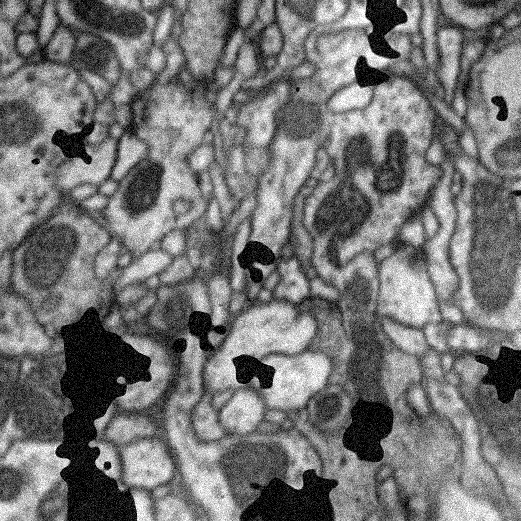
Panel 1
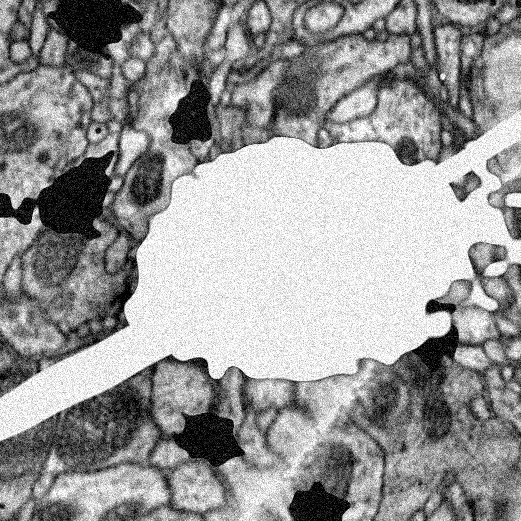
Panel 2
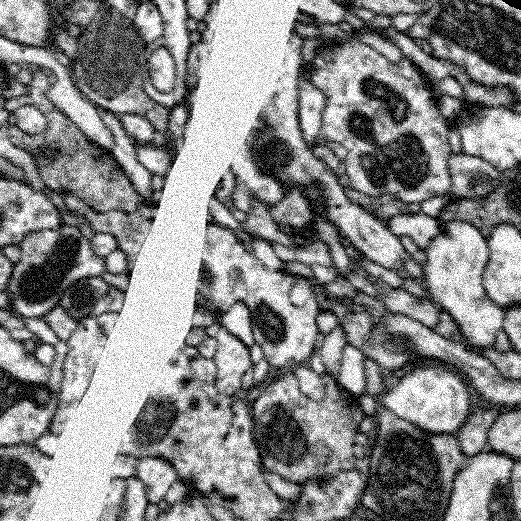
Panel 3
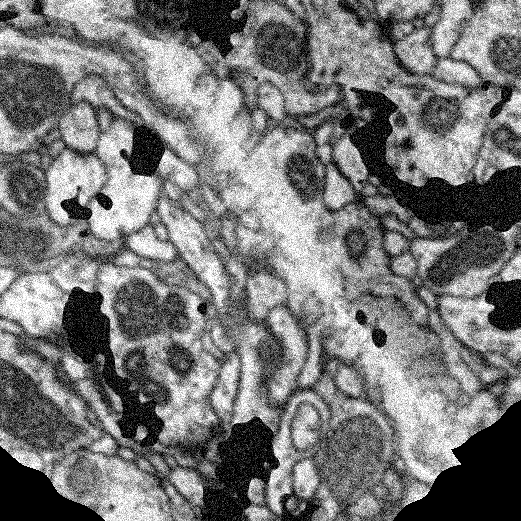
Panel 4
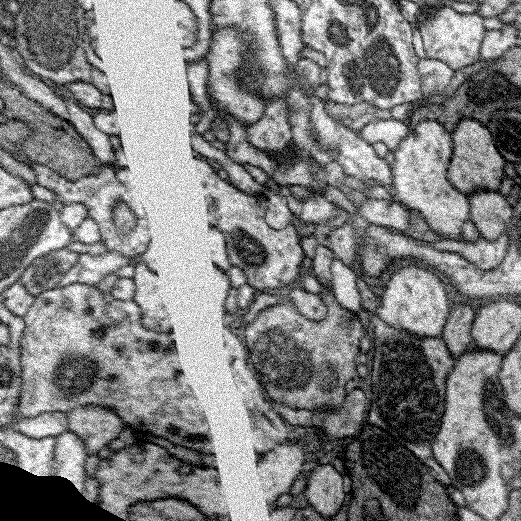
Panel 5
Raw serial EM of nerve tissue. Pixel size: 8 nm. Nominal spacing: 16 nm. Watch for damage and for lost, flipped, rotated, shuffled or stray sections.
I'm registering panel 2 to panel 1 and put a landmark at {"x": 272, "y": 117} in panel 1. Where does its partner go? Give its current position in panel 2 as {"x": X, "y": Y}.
{"x": 268, "y": 97}

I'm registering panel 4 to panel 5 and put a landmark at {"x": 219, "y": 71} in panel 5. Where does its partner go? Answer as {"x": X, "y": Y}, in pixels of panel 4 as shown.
{"x": 292, "y": 369}

